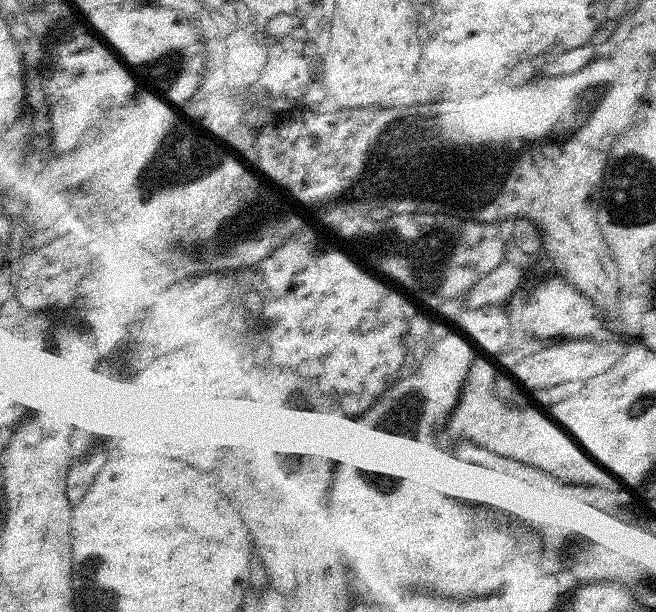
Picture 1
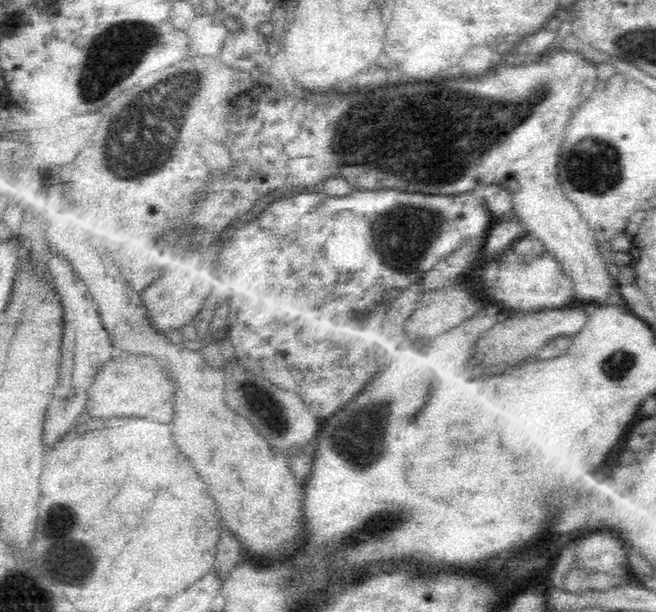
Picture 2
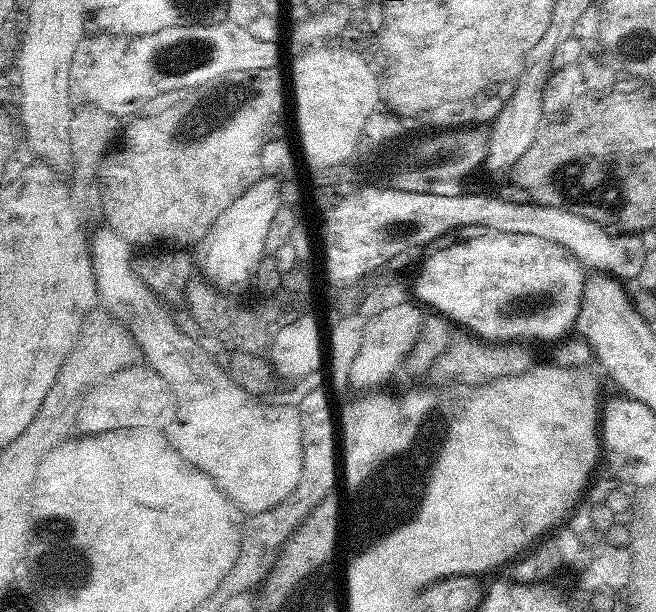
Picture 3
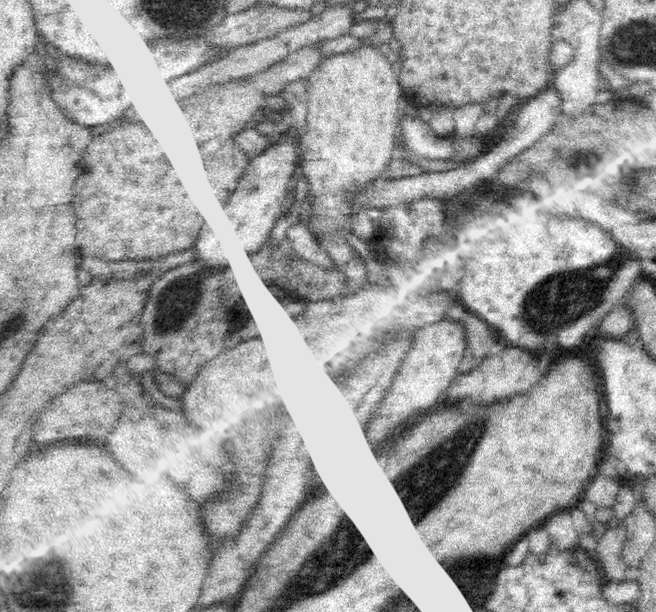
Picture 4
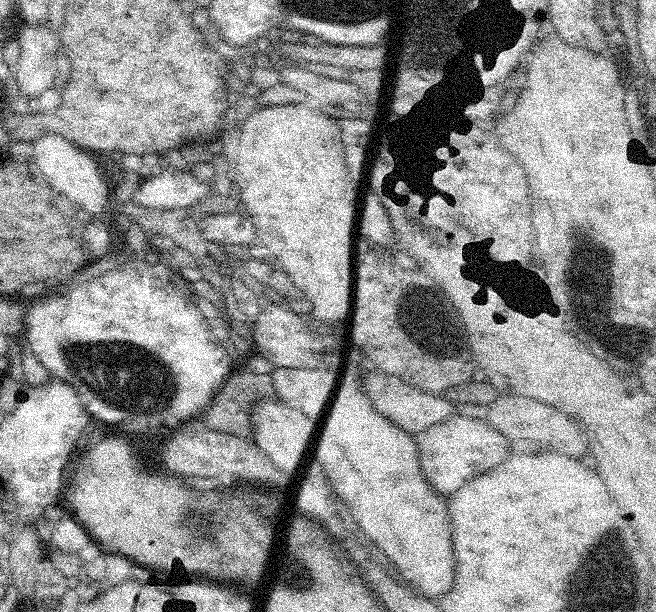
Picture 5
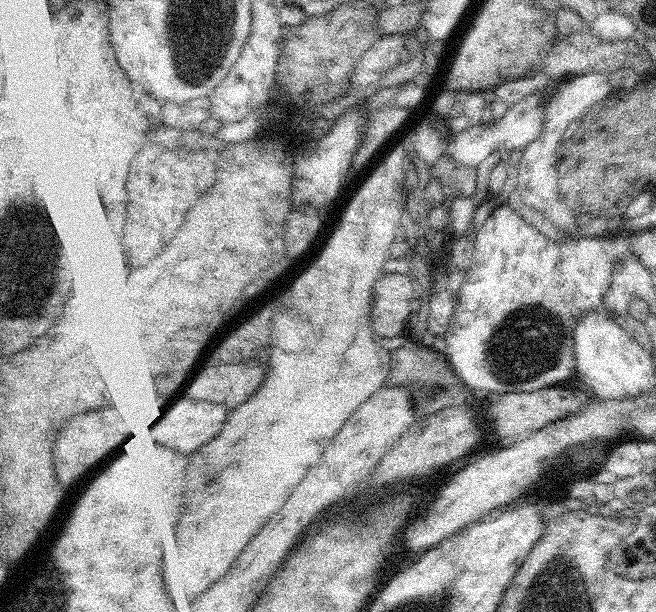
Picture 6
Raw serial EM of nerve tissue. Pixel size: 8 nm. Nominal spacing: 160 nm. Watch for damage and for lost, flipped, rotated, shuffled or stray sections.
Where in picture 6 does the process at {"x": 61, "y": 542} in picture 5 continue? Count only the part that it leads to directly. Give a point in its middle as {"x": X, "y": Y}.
{"x": 626, "y": 461}

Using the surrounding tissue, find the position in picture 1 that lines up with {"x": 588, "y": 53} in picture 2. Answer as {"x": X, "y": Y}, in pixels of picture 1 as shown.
{"x": 631, "y": 70}

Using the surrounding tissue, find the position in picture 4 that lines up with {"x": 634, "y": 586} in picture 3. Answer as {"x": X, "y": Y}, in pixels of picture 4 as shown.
{"x": 639, "y": 578}

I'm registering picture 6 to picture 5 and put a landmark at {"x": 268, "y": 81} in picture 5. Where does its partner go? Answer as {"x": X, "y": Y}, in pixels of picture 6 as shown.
{"x": 398, "y": 58}

